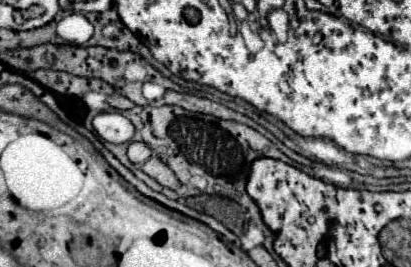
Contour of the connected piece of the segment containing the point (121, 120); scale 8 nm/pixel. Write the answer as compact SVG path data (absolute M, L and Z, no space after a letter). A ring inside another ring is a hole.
M101 112L93 118L93 128L101 136L101 140L111 144L131 141L135 128L133 124L119 112Z

